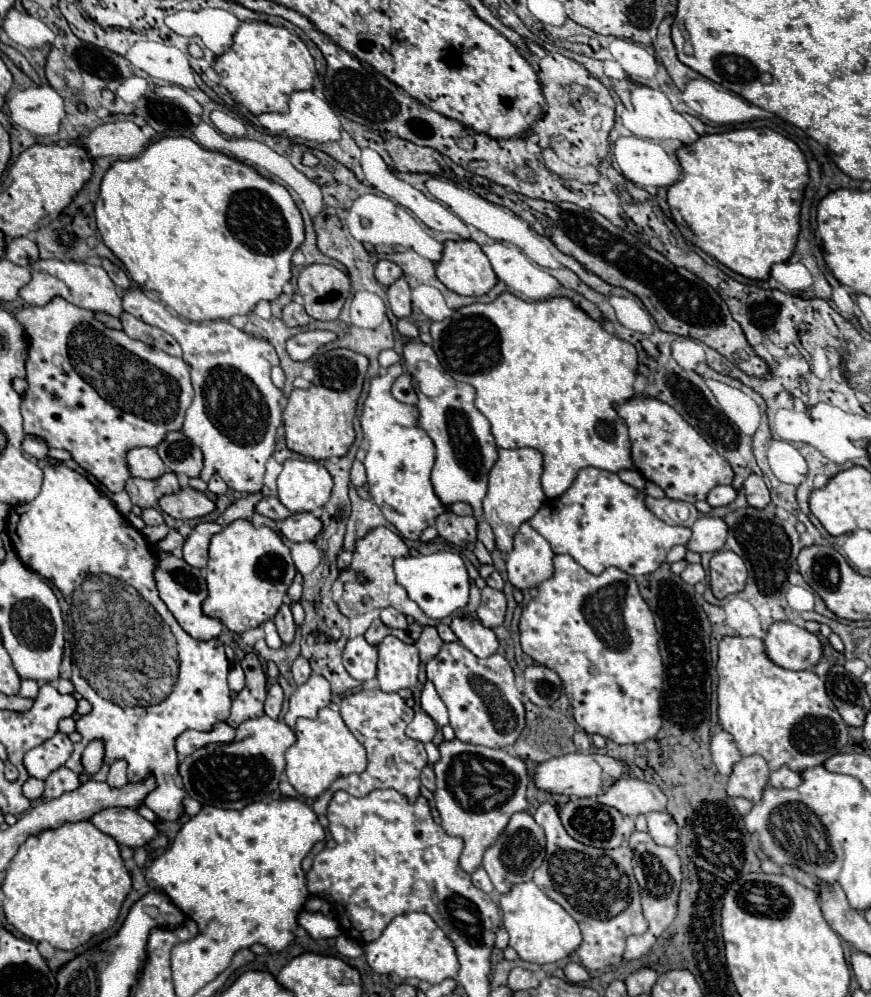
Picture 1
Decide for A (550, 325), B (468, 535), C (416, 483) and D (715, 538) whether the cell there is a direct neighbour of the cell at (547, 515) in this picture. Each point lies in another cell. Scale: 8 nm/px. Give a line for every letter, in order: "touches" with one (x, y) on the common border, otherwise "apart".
A: touches (577, 474)
B: apart
C: apart
D: touches (689, 536)

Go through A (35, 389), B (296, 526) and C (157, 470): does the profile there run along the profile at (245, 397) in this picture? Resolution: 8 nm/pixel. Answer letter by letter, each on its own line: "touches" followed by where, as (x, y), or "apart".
A: touches (193, 390)
B: apart
C: apart

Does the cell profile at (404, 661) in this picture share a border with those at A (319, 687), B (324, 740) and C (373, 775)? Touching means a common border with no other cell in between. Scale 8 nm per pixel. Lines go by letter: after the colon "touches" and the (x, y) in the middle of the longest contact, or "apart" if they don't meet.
A: apart
B: apart
C: touches (385, 691)

